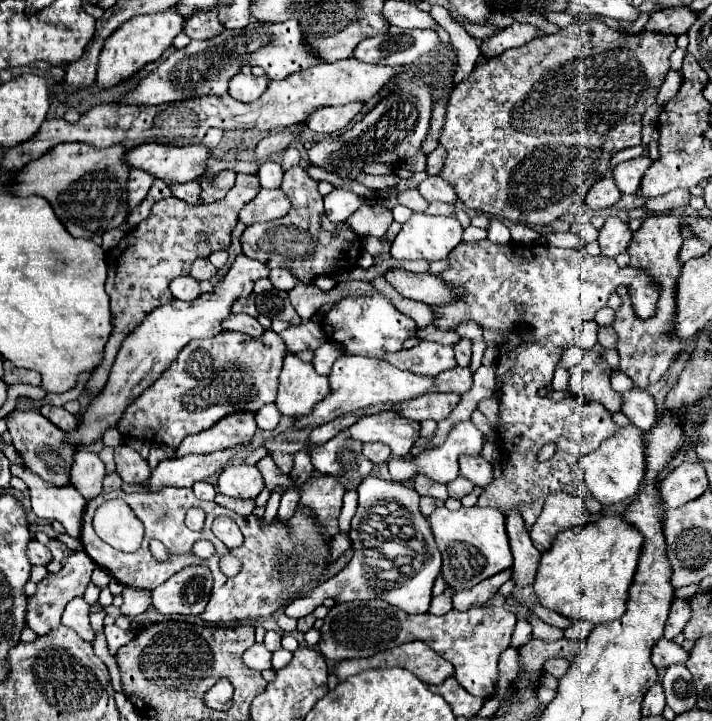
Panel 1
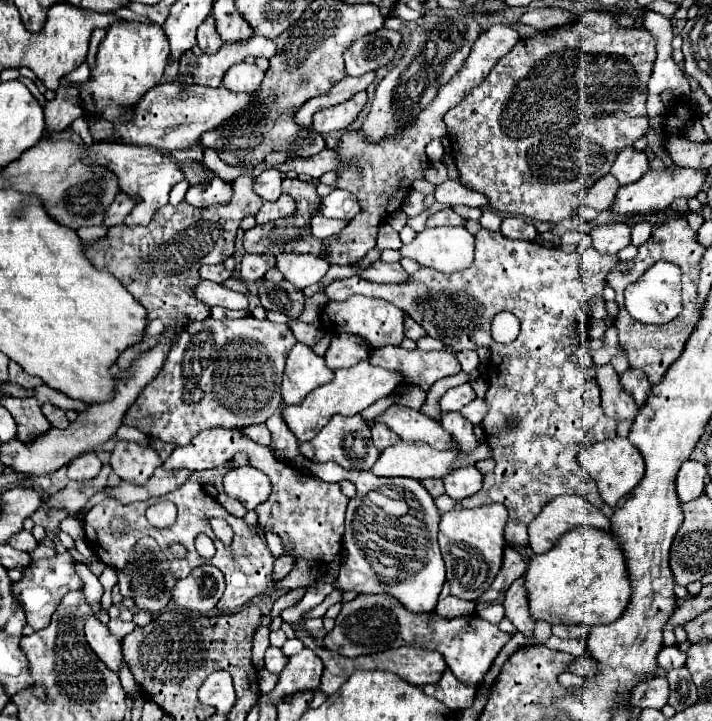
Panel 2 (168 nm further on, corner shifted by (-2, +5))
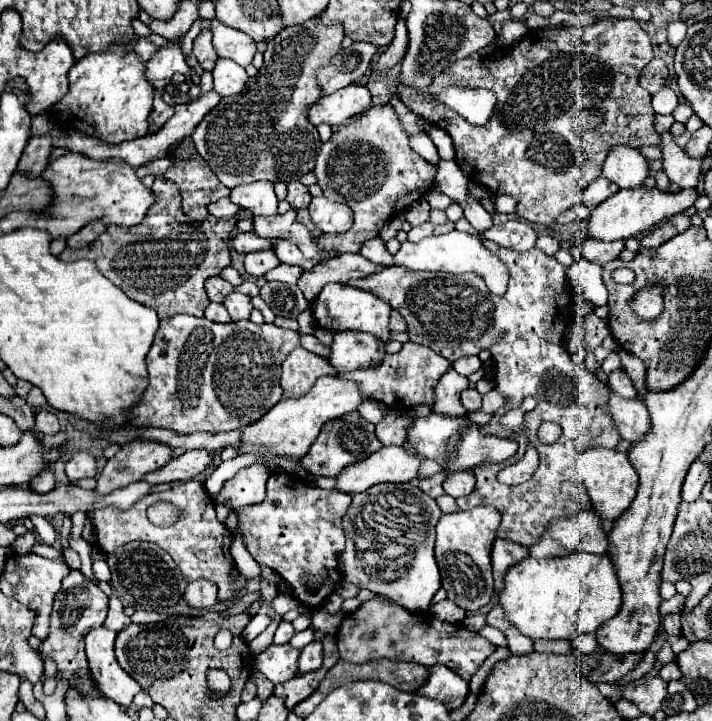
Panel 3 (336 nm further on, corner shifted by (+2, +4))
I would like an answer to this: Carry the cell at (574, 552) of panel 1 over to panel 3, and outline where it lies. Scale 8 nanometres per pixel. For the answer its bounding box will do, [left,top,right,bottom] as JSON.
[498,552,622,640]

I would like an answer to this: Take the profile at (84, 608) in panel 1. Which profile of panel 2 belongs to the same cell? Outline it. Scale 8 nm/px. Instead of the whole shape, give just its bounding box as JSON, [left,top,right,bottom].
[84,615,122,671]

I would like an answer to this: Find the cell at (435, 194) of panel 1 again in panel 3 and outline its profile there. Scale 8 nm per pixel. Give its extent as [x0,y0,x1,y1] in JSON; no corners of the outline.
[494,196,516,214]

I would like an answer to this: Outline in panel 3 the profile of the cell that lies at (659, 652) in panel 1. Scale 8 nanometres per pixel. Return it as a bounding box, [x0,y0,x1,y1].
[660,662,682,682]

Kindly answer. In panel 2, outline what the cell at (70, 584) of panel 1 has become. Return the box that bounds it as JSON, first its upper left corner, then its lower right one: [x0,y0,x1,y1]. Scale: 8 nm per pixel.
[14,551,84,631]

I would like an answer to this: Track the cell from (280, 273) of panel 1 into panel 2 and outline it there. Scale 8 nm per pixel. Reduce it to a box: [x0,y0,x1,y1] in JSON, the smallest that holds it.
[276,253,330,289]

